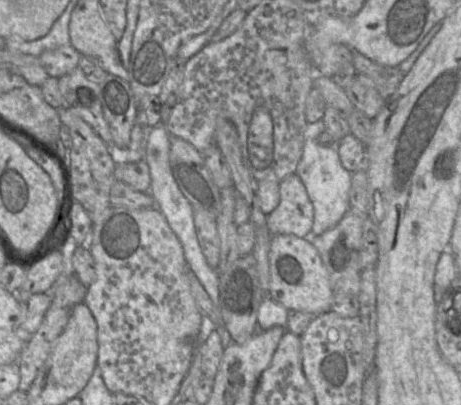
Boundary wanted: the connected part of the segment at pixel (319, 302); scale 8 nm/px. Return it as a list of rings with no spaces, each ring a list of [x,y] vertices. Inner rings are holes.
[[[292,234],[271,236],[270,296],[288,310],[298,310],[317,316],[332,311],[333,291],[327,270],[316,247],[305,237]]]

